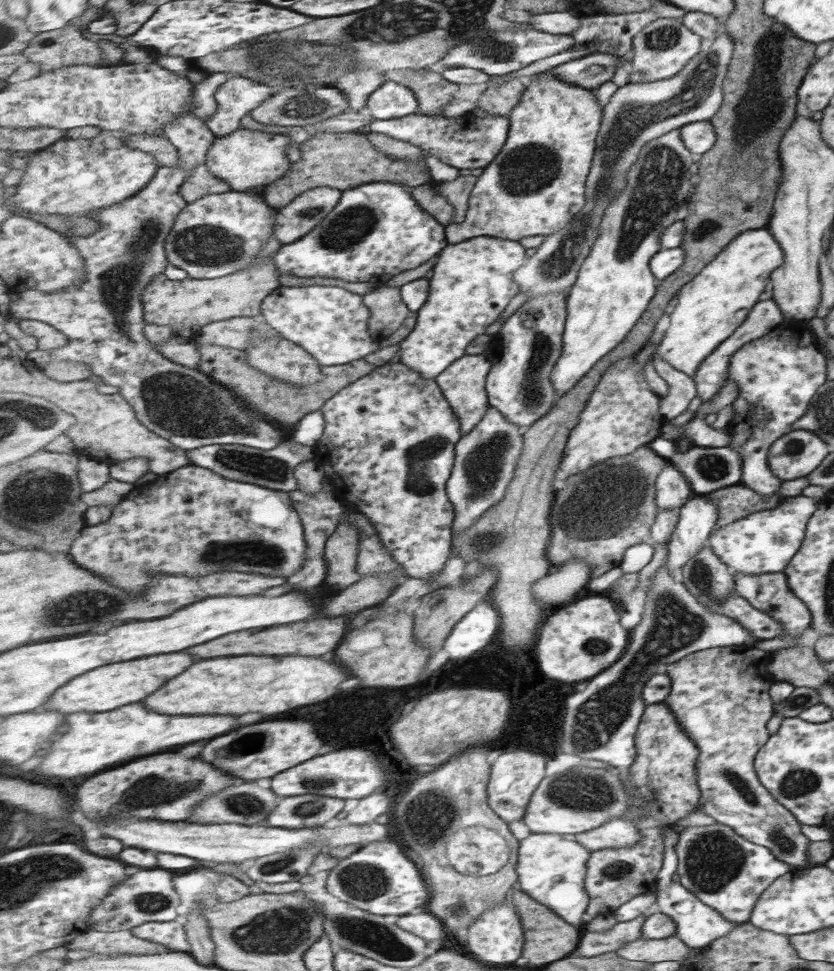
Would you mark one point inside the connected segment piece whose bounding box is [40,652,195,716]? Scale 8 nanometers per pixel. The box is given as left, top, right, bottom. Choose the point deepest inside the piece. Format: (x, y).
(110, 687)

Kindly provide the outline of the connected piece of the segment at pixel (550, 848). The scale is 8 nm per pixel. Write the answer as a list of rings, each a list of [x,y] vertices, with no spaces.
[[[532,833],[520,841],[520,858],[518,859],[517,872],[521,890],[528,892],[541,904],[553,908],[561,918],[565,918],[569,924],[583,924],[583,914],[590,905],[590,896],[587,891],[585,874],[588,874],[588,863],[592,850],[575,839],[564,834],[557,833]]]

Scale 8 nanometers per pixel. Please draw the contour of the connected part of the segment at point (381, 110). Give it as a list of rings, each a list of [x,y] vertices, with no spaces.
[[[387,80],[367,100],[366,111],[376,120],[404,119],[416,115],[419,102],[411,88]]]

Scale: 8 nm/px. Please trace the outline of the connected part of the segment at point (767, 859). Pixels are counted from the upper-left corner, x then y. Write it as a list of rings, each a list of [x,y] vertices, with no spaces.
[[[719,823],[685,827],[679,829],[676,836],[678,839],[673,847],[677,855],[676,873],[683,890],[688,894],[695,895],[703,904],[710,906],[732,923],[748,922],[751,909],[756,904],[760,894],[776,878],[791,871],[791,867],[777,859],[769,848],[753,844],[752,841],[748,841],[740,834],[733,832],[732,828]]]

